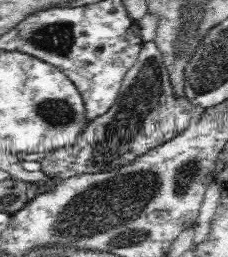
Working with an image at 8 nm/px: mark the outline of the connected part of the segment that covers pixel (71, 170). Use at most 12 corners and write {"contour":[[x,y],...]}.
{"contour":[[143,42],[113,106],[79,141],[25,160],[48,178],[127,166],[196,124]]}

